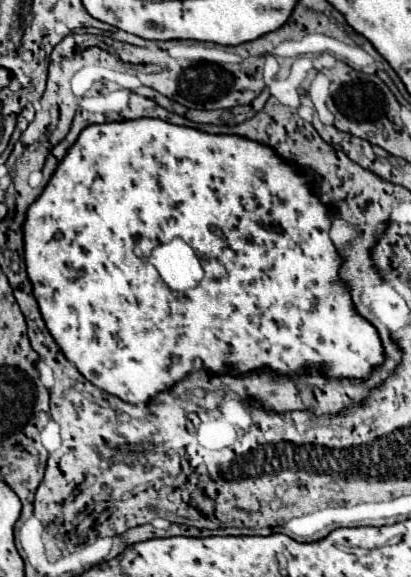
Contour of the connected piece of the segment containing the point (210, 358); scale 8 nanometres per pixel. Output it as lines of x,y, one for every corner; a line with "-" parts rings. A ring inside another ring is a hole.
154,118
94,124
82,130
76,144
58,164
58,170
54,172
40,198
28,208
24,224
24,254
28,254
28,276
32,280
34,296
50,334
86,380
130,404
142,404
150,400
150,396
170,388
178,376
192,372
194,358
202,358
208,374
242,374
262,366
282,374
298,372
298,368
306,368
306,364
326,364
334,376
368,378
372,368
384,360
382,344
376,328
370,328
370,324
366,324
366,320
362,320
362,316
350,308
350,300
346,300
346,288
338,284
338,264
342,264
342,258
328,236
332,214
310,192
310,182
314,182
310,170
294,168
286,164
276,152
270,152
270,148
262,148
262,144
252,140
242,140
242,136
214,136
-
174,238
182,238
188,246
192,246
204,268
204,280
200,286
182,294
170,290
162,282
156,268
148,264
150,252
158,244
172,242

